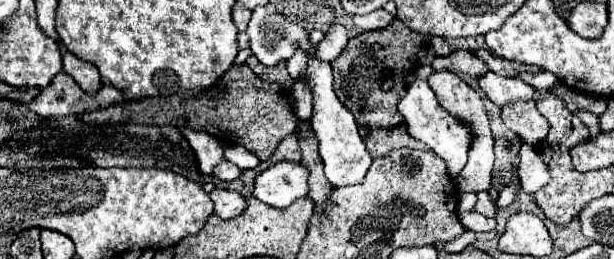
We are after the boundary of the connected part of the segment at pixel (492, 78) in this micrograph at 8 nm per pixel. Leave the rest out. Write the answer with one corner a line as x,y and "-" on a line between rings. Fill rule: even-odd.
486,72
484,76
480,76
478,86
498,106
504,106
516,98
530,98
534,94
534,88
520,78
504,78
494,72

